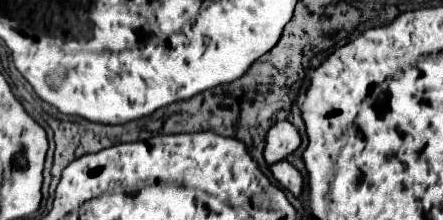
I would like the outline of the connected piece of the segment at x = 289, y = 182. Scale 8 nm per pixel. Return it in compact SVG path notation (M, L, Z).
M281 160L281 162L277 162L277 164L271 164L269 170L273 172L275 180L277 180L283 188L287 188L287 190L289 190L291 194L295 194L295 196L301 194L301 190L303 190L303 176L301 176L289 162Z

